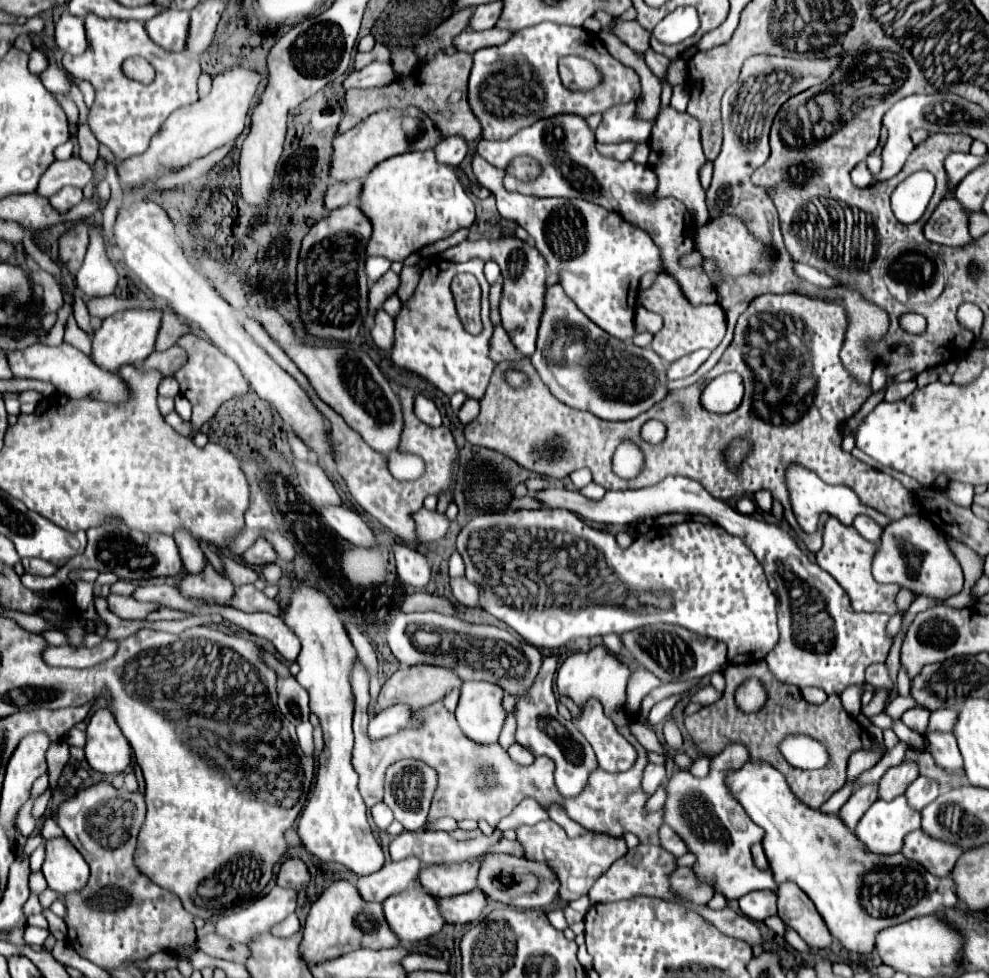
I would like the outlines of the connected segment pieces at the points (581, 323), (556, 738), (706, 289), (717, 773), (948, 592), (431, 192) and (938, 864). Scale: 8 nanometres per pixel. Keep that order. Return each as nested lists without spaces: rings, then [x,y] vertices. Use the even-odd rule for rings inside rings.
[[[559,284],[549,286],[545,292],[537,350],[531,362],[553,396],[603,420],[631,420],[657,404],[667,392],[667,364],[651,348],[639,348],[631,342],[617,340],[597,328],[577,304],[565,296]],[[553,342],[561,344],[561,352],[551,352]]]
[[[559,654],[545,658],[541,666],[541,676],[537,676],[537,684],[533,692],[527,692],[519,698],[517,704],[517,742],[525,744],[535,756],[549,756],[555,762],[555,774],[559,782],[555,782],[557,790],[565,798],[575,798],[585,788],[589,776],[597,770],[597,758],[591,744],[585,736],[575,728],[573,722],[567,722],[557,714],[557,700],[553,694],[553,674],[557,670]]]
[[[559,114],[553,118],[539,120],[537,124],[523,128],[515,136],[503,142],[485,142],[479,140],[477,152],[495,168],[507,170],[509,162],[521,154],[531,156],[539,162],[541,174],[533,180],[519,180],[513,174],[505,174],[505,188],[509,192],[519,192],[527,196],[547,198],[547,196],[559,196],[559,198],[583,198],[593,204],[599,204],[607,210],[619,212],[625,216],[631,224],[643,228],[649,232],[653,242],[657,244],[661,252],[661,264],[663,272],[673,276],[687,298],[689,304],[715,304],[717,294],[709,278],[705,276],[705,270],[701,266],[681,266],[681,258],[685,254],[691,254],[695,250],[695,220],[687,212],[685,204],[681,204],[675,198],[655,198],[657,188],[657,176],[649,166],[637,164],[633,160],[619,162],[615,158],[605,158],[595,150],[593,132],[589,130],[587,122],[581,116],[571,114]]]
[[[731,744],[711,760],[705,778],[695,778],[689,770],[675,770],[665,786],[667,800],[663,804],[663,822],[671,826],[685,842],[687,850],[695,854],[693,872],[697,880],[701,880],[701,884],[711,884],[713,890],[727,900],[739,900],[751,890],[777,890],[773,874],[755,868],[751,858],[751,846],[763,842],[765,832],[747,816],[725,782],[727,776],[737,772],[747,760],[749,750],[743,744]]]
[[[923,514],[903,516],[903,520],[893,520],[885,526],[873,560],[873,576],[877,582],[897,582],[901,588],[909,588],[917,596],[933,596],[939,600],[947,600],[963,588],[963,570],[945,544],[945,534],[937,530]]]
[[[433,150],[405,152],[401,156],[393,156],[393,158],[379,162],[369,172],[369,176],[363,180],[359,206],[361,206],[361,212],[369,218],[371,226],[373,226],[373,236],[369,238],[369,244],[367,244],[367,256],[385,256],[391,262],[395,262],[395,260],[403,262],[409,254],[419,252],[421,248],[425,248],[437,240],[449,238],[453,232],[457,232],[461,228],[469,228],[475,220],[475,206],[473,206],[467,190],[463,188],[461,180],[455,176],[453,168],[437,164]]]
[[[909,832],[903,840],[901,852],[909,858],[925,866],[935,876],[949,876],[953,870],[953,864],[961,856],[961,848],[953,848],[951,844],[945,844],[941,840],[933,840],[931,836],[925,836],[925,832]]]

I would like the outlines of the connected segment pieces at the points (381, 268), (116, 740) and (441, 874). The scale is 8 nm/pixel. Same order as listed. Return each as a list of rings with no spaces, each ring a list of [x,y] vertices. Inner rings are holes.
[[[367,258],[365,261],[365,272],[367,272],[369,284],[379,280],[389,270],[389,266],[391,266],[391,262],[385,260],[385,258]]]
[[[107,708],[95,710],[87,724],[85,756],[93,770],[101,774],[119,774],[131,762],[131,748]]]
[[[465,860],[451,866],[423,866],[417,884],[433,898],[447,898],[477,888],[477,860]]]

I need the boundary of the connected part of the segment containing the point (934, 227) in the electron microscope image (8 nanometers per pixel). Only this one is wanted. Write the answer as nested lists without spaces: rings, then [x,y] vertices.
[[[951,198],[951,204],[939,204],[935,208],[935,214],[923,228],[925,238],[945,246],[963,246],[973,242],[969,234],[969,216],[971,212],[963,210],[963,206]]]

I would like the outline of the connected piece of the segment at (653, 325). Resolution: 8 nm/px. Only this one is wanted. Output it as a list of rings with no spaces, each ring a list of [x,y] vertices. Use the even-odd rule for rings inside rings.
[[[643,306],[635,308],[633,322],[635,322],[635,332],[651,332],[651,334],[655,334],[661,328],[661,316],[645,310]]]

